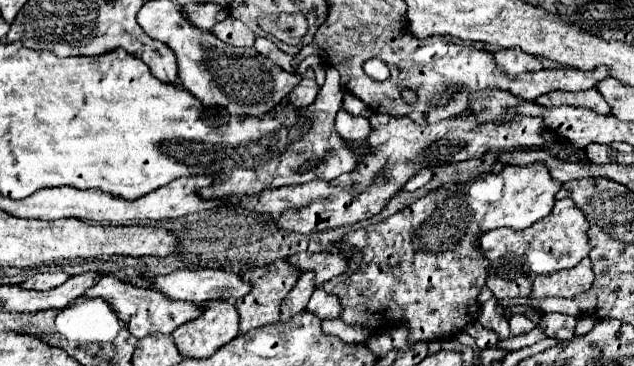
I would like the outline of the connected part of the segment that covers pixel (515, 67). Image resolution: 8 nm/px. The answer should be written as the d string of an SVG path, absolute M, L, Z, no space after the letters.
M511 47L511 49L497 51L495 53L495 61L511 77L521 75L521 73L527 73L527 71L539 71L539 69L543 69L539 57L527 55L525 51L519 51L519 47Z

